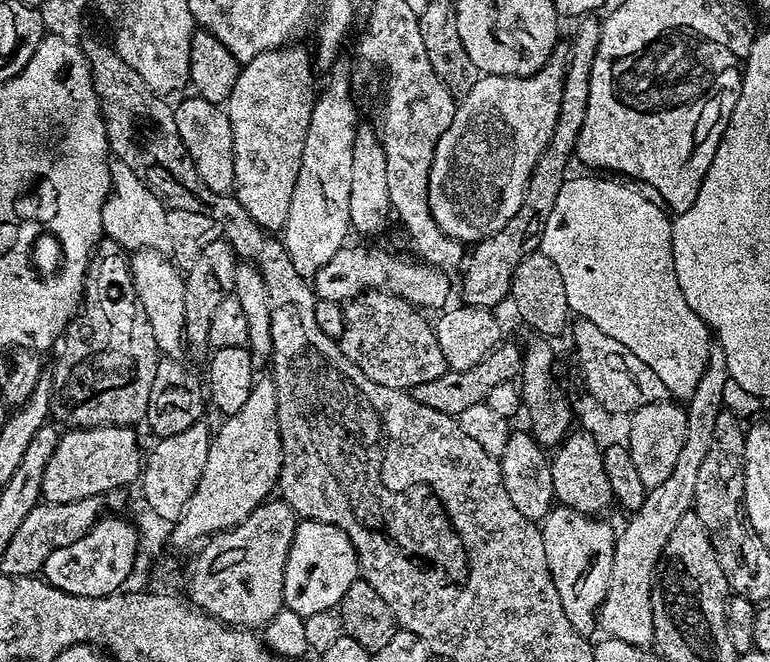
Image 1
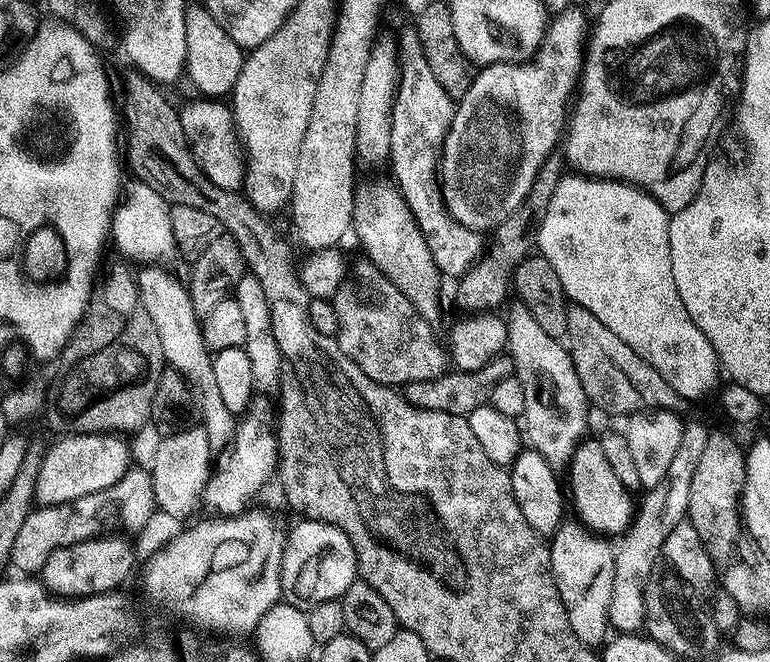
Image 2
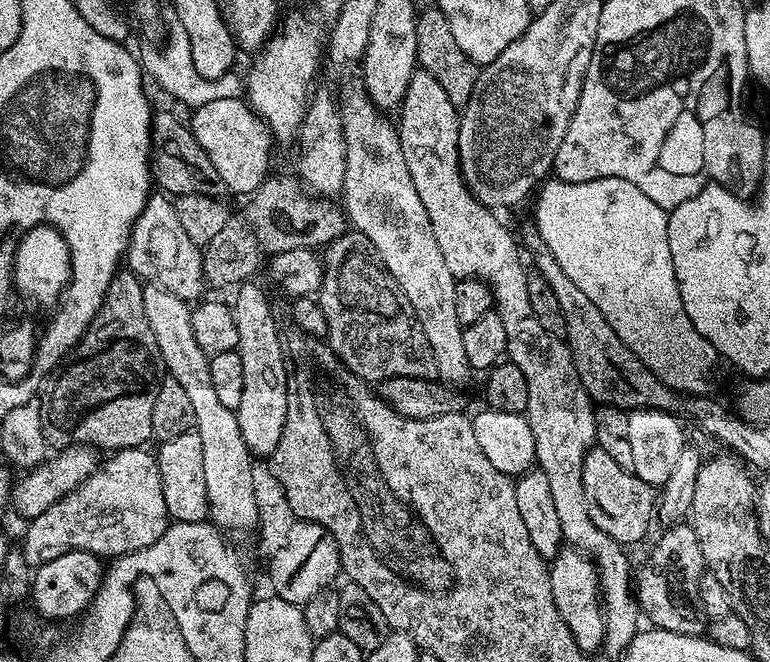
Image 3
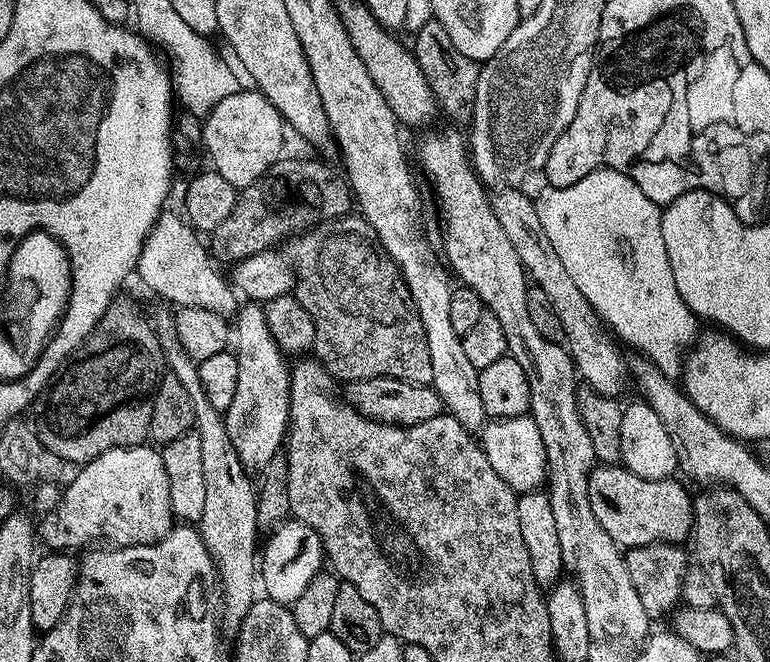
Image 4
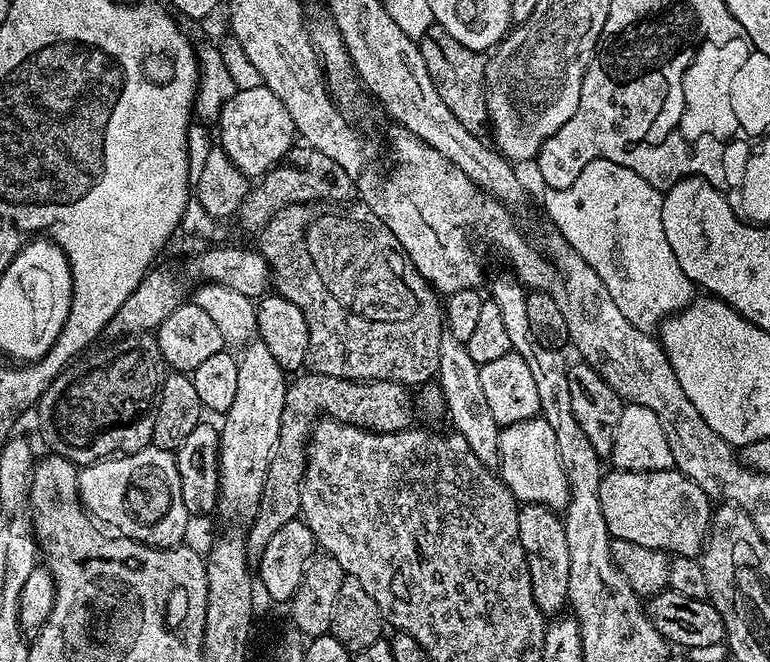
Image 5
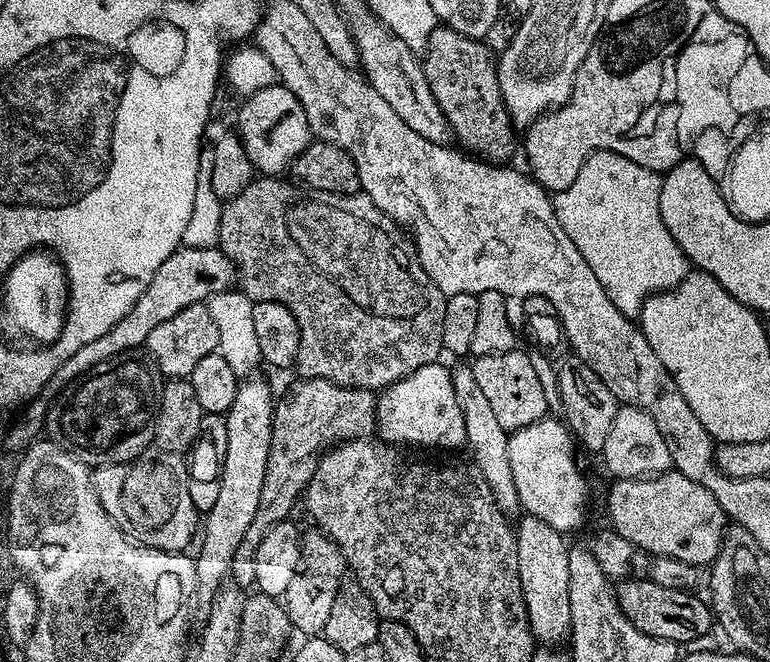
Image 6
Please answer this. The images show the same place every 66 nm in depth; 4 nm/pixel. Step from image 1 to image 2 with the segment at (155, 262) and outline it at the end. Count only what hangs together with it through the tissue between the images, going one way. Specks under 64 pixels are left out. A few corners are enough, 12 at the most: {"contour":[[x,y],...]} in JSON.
{"contour":[[160,266],[135,273],[167,367],[188,384],[213,450],[238,427],[187,287]]}

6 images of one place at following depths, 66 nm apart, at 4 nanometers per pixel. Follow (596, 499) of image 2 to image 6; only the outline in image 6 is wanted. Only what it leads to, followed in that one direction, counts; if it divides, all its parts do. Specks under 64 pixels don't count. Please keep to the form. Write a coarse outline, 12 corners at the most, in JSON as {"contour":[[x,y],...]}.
{"contour":[[669,470],[617,479],[610,526],[641,553],[711,565],[726,513]]}

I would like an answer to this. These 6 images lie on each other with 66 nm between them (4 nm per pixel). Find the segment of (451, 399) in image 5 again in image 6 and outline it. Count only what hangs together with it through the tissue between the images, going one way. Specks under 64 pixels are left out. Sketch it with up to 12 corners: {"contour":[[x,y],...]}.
{"contour":[[471,365],[452,372],[472,462],[499,508],[520,509],[509,431]]}

